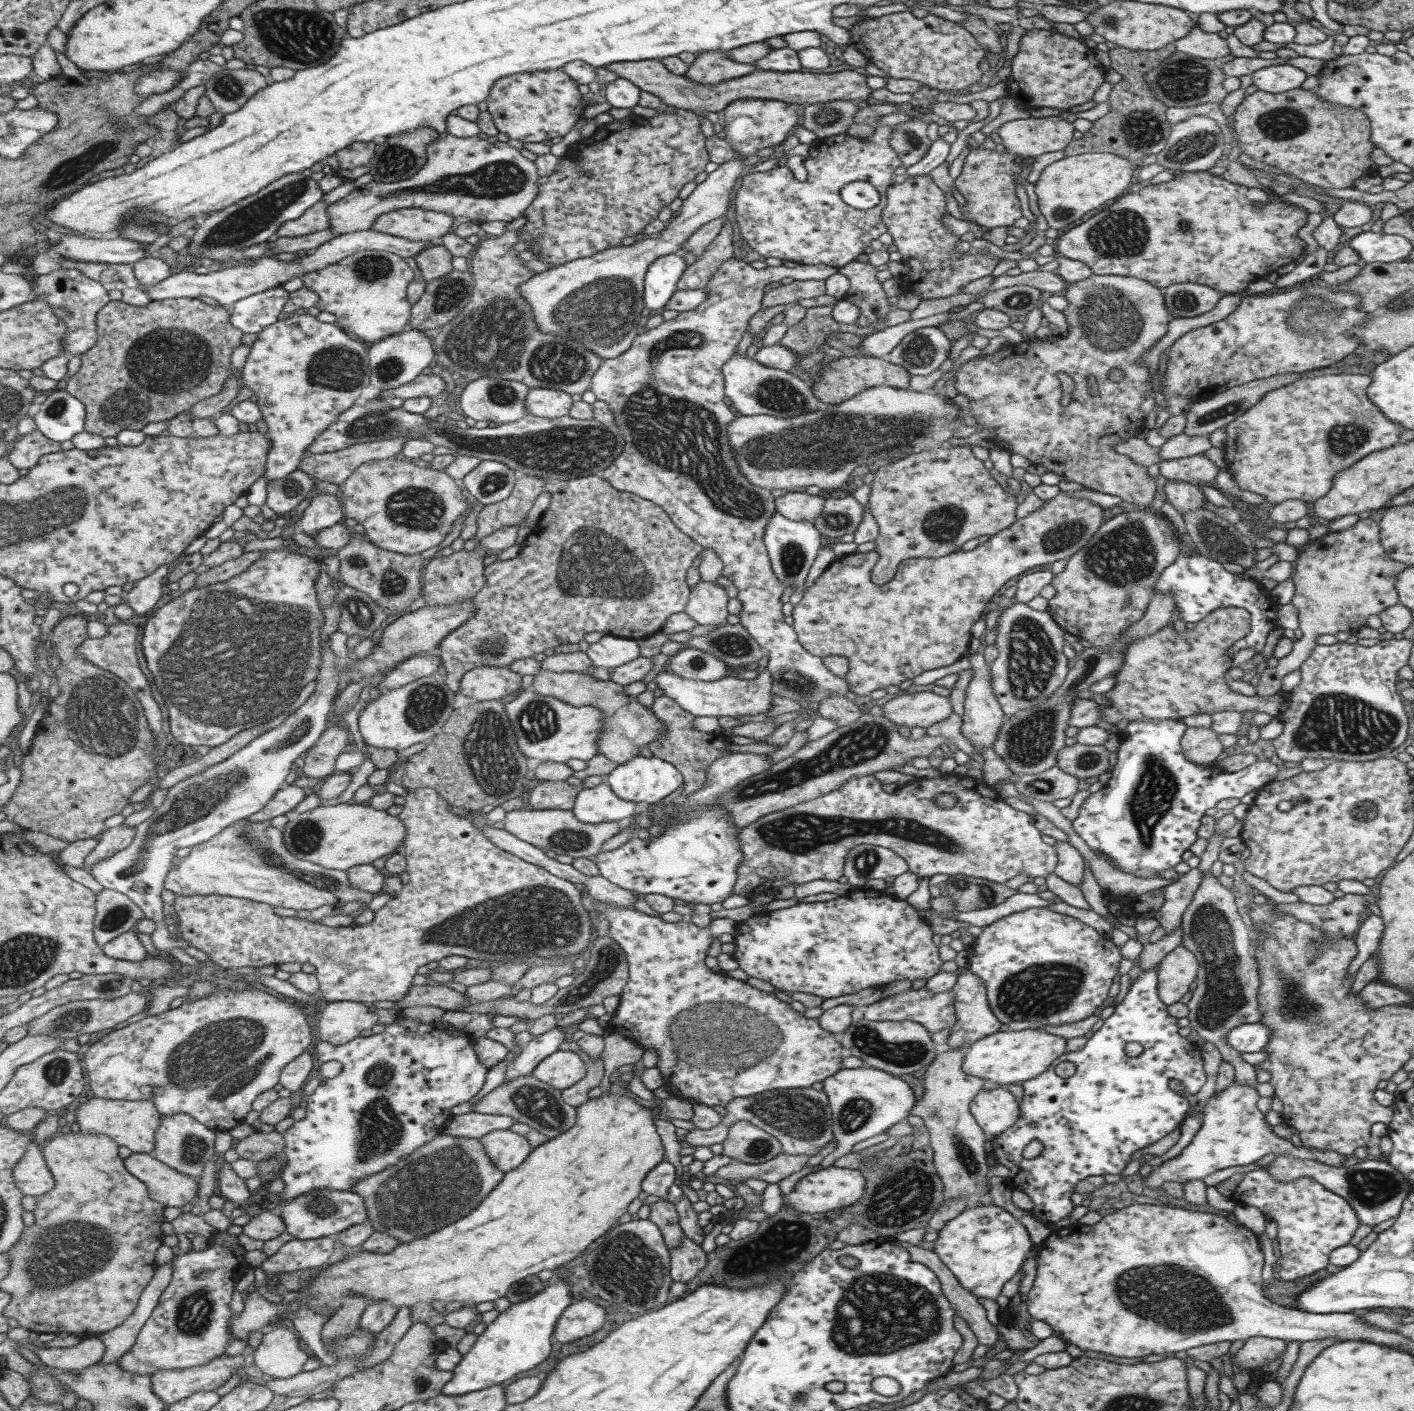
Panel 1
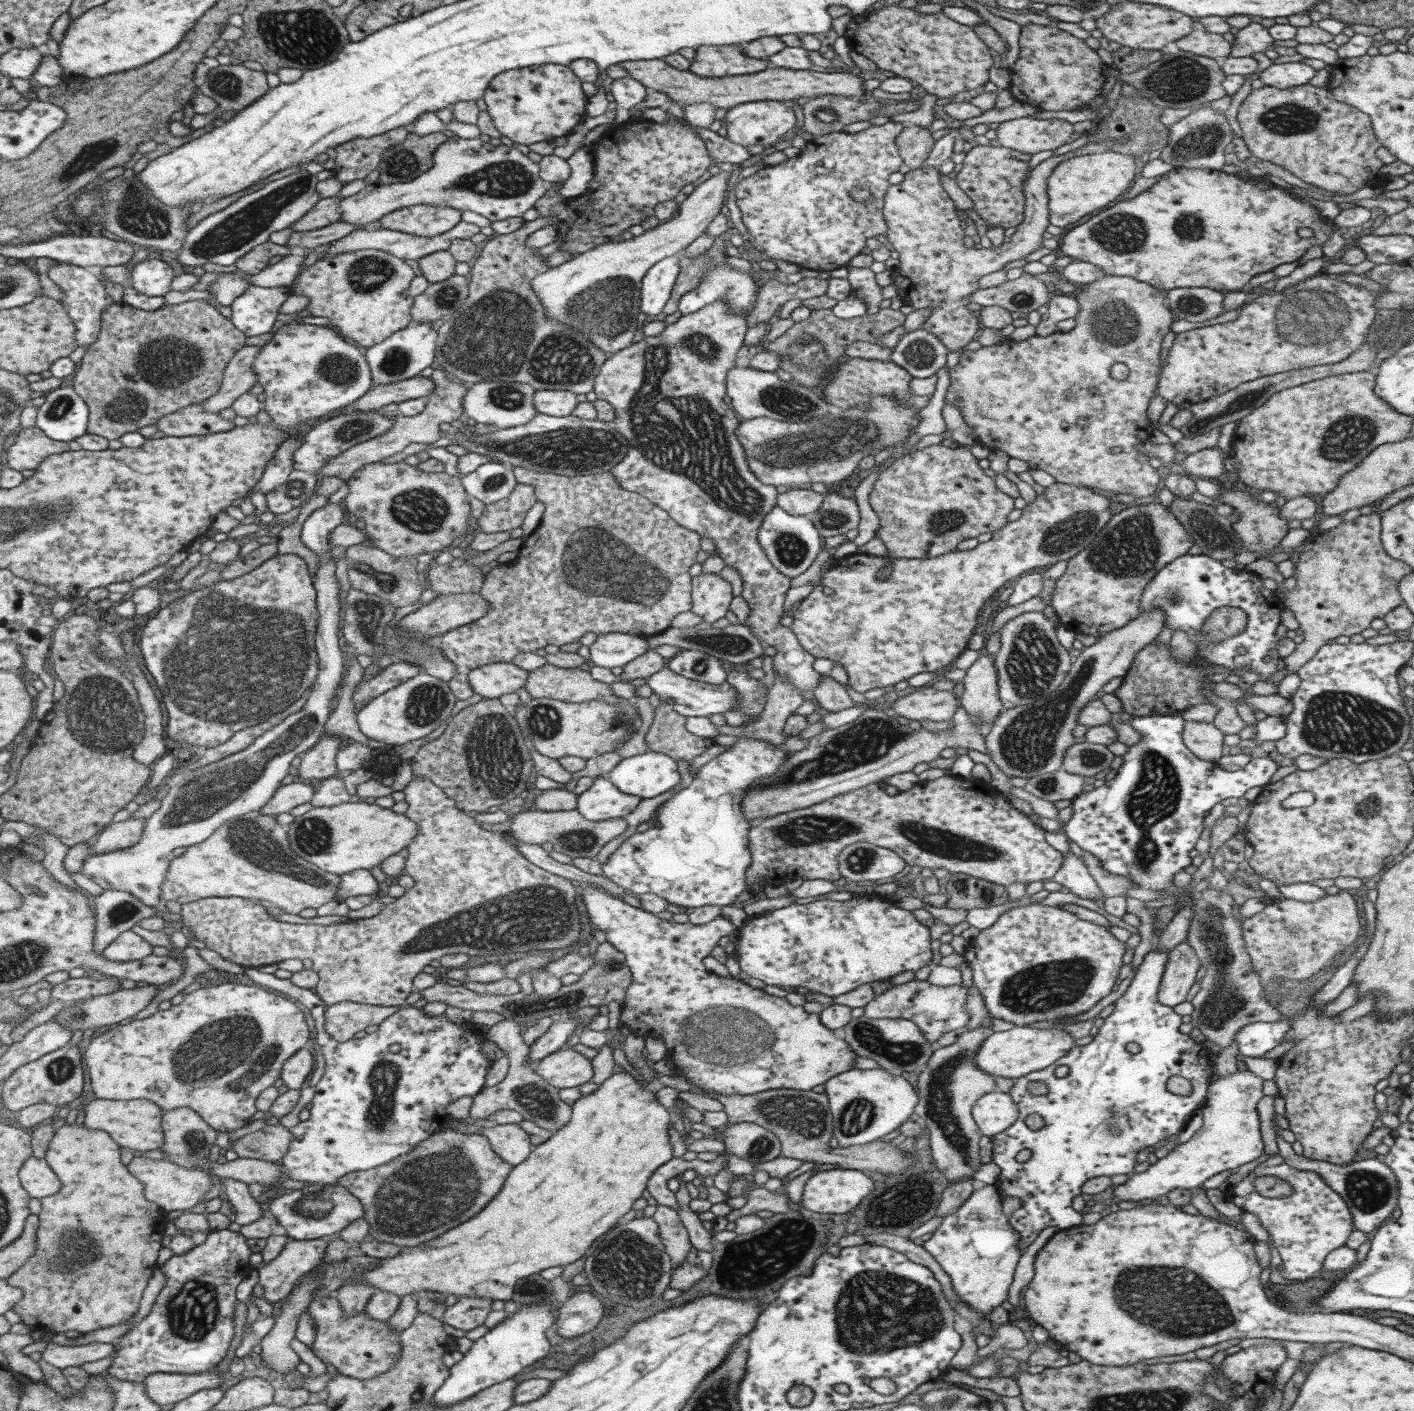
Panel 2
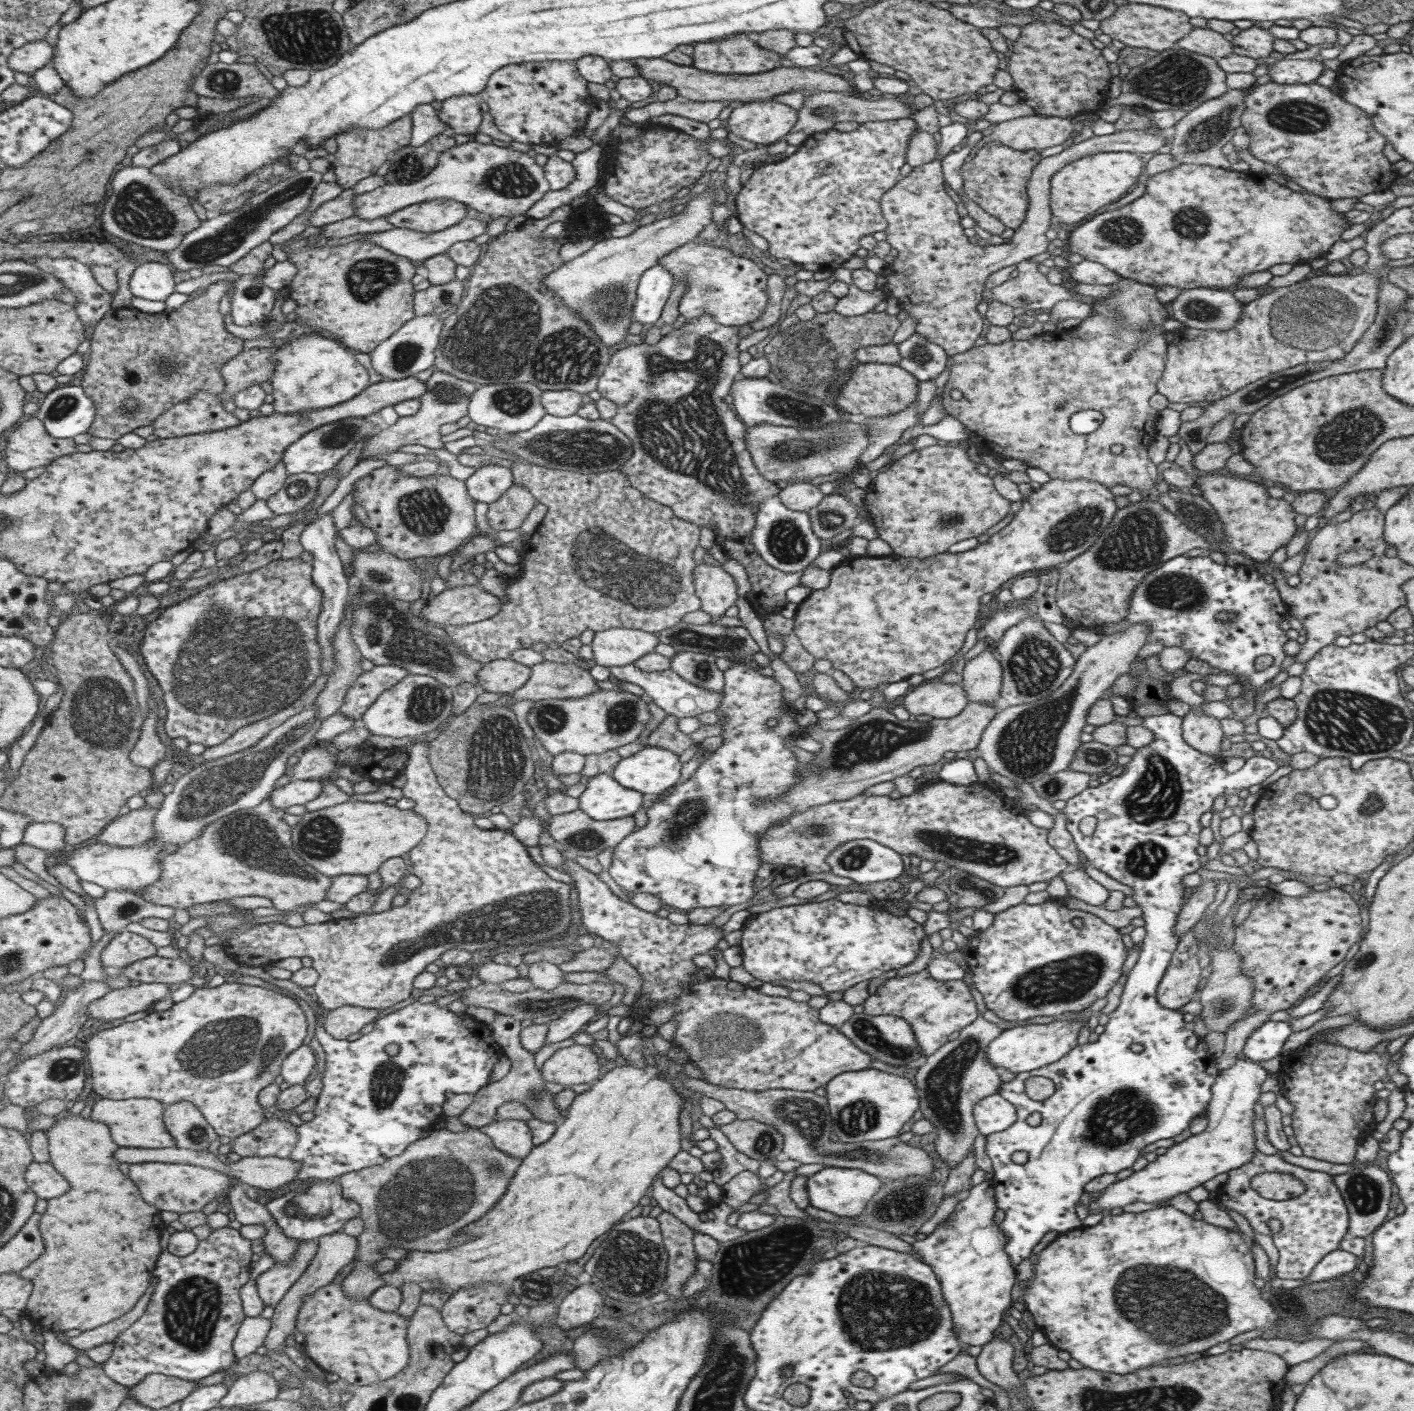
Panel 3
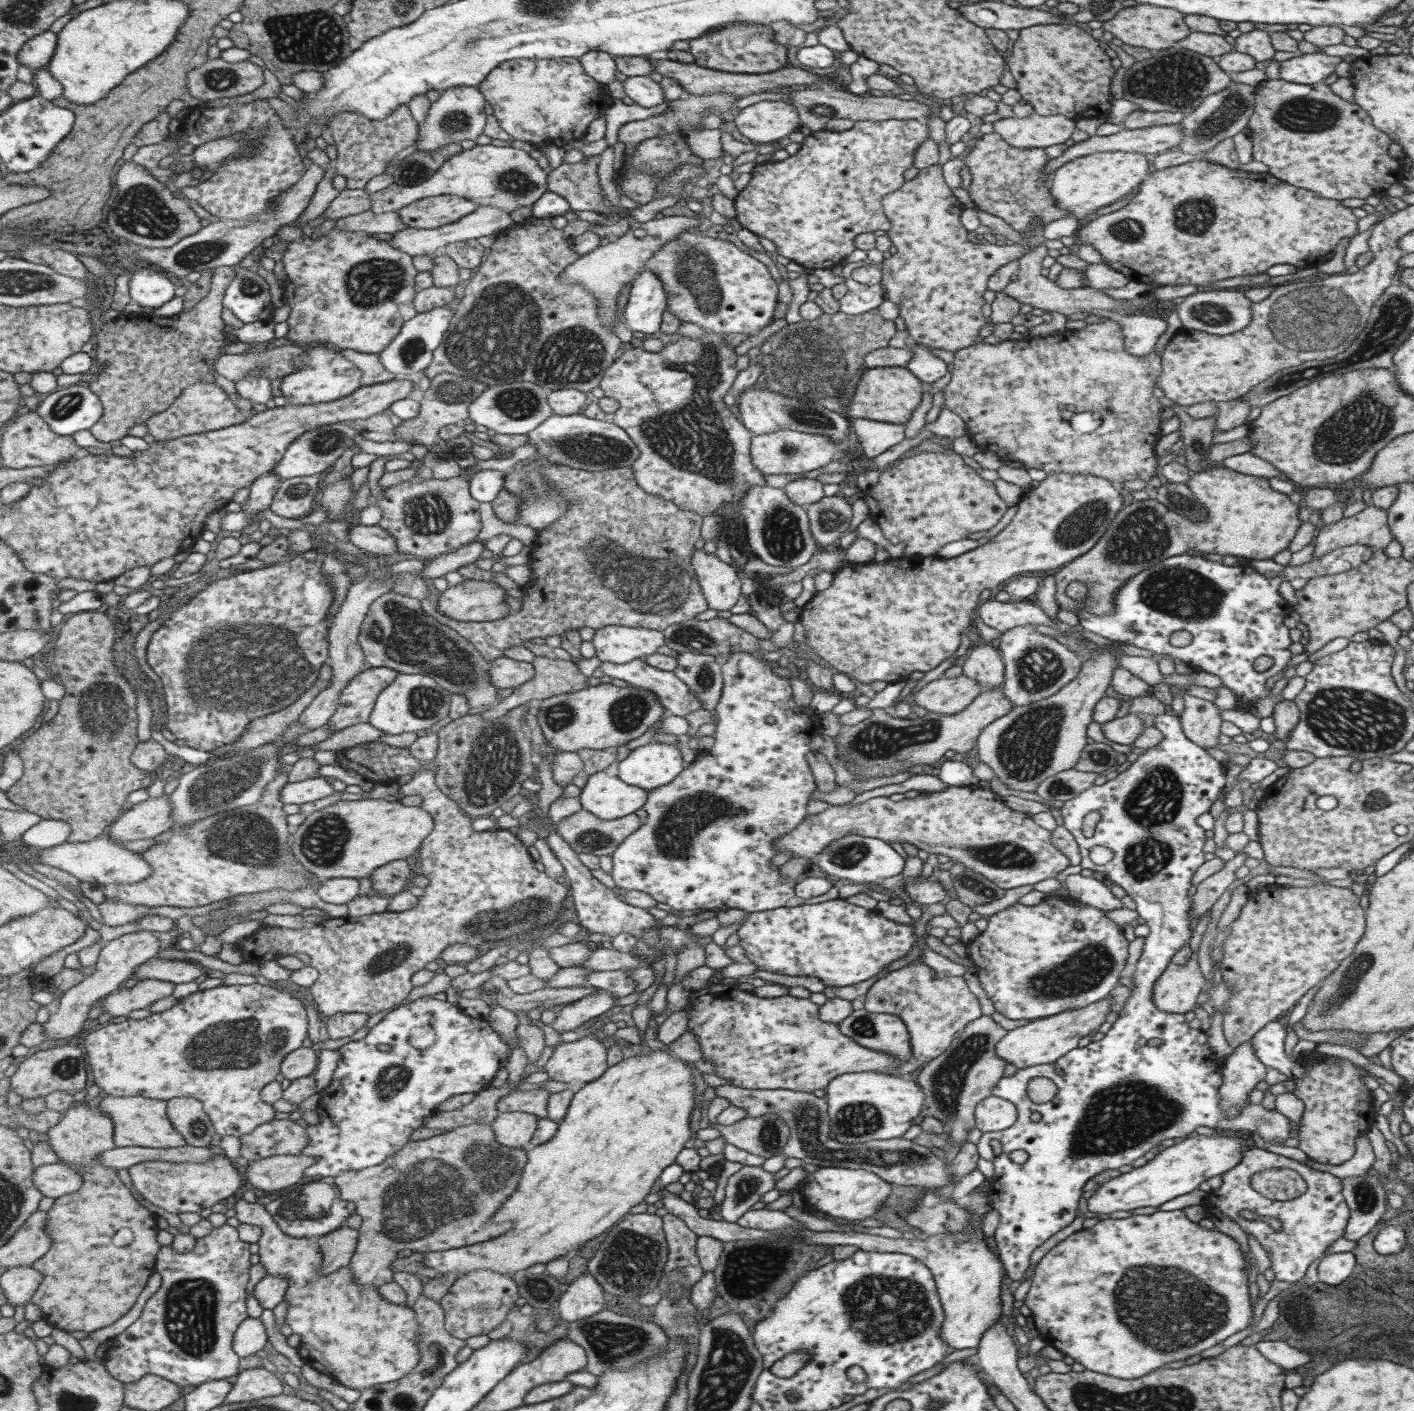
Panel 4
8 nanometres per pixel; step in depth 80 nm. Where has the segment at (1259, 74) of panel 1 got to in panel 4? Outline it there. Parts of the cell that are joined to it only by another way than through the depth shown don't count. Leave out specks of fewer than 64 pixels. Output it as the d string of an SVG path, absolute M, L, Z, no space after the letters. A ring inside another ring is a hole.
M1322 52L1301 54L1279 61L1279 78L1295 84L1315 84L1333 72L1340 57L1325 56Z

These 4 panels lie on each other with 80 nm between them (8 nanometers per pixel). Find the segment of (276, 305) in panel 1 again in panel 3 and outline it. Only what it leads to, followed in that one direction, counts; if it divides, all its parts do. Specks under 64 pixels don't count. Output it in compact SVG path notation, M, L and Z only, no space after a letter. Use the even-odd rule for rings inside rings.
M253 275L241 276L241 279L233 283L233 288L235 292L232 296L232 312L230 316L233 323L238 326L264 326L270 322L275 302L277 302L277 292L275 292L274 288L269 288L266 284L263 284L261 278L255 280Z

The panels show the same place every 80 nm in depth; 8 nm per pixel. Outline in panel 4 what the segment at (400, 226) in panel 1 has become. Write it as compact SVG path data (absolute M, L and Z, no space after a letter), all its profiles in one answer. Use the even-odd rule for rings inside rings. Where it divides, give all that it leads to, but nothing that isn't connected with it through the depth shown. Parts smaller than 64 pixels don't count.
M437 194L409 204L397 211L399 221L408 228L437 229L459 221L477 208L477 204L453 194Z

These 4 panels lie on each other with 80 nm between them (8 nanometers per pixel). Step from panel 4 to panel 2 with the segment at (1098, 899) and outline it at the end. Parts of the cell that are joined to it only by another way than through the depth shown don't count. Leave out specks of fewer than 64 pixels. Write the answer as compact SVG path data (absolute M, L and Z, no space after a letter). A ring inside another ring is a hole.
M1071 851L1062 856L1060 867L1051 879L1079 898L1104 898L1084 862Z

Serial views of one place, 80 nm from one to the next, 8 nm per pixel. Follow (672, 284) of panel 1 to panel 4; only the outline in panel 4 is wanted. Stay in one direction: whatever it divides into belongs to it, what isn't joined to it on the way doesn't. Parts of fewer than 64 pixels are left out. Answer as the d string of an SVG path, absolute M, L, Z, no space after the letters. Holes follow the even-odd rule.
M642 270L631 282L624 306L624 325L631 332L658 334L662 312L666 308L666 292L661 279Z

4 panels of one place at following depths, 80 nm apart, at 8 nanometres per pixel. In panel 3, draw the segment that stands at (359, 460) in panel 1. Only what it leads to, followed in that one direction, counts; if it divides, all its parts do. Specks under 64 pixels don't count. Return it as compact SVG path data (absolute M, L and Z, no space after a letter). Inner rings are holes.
M435 370L424 383L426 384L426 391L419 397L420 405L417 412L415 412L413 416L400 416L395 423L388 425L387 428L380 430L375 435L370 435L364 442L363 447L360 448L360 457L358 458L358 461L361 460L361 458L368 458L368 456L379 456L379 454L395 452L400 446L405 446L405 444L419 444L419 446L437 450L437 446L441 445L439 440L440 435L438 434L439 426L441 426L441 424L451 424L451 422L455 423L461 416L465 416L469 397L479 386L473 382L467 382L466 380L455 378L450 374Z

